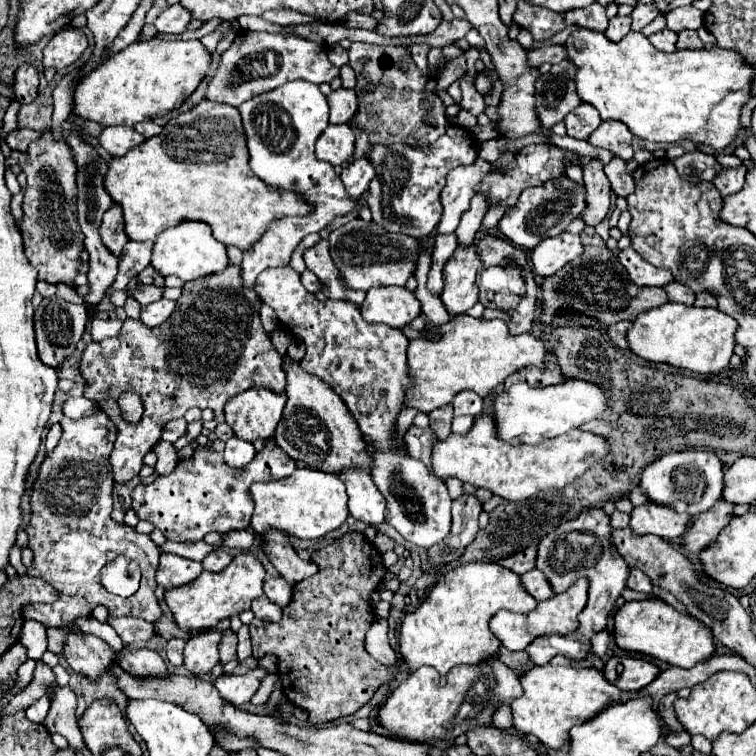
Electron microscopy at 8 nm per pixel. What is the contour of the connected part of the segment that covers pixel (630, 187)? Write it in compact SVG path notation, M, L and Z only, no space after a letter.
M615 157L611 163L607 163L605 165L605 173L607 173L609 181L611 181L613 193L617 193L621 197L627 197L627 195L631 195L631 191L635 191L635 181L625 171L625 161L623 159Z

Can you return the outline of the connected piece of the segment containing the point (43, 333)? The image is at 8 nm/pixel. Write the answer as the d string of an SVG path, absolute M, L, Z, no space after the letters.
M59 297L43 299L39 309L35 311L35 335L37 335L35 339L37 339L37 347L43 363L51 367L59 367L61 361L75 351L75 345L79 343L85 331L85 323L87 323L87 309L83 305L67 303Z

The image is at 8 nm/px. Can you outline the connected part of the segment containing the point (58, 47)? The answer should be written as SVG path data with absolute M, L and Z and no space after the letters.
M63 29L51 37L43 49L43 67L55 67L57 71L75 63L87 49L87 37L79 29Z

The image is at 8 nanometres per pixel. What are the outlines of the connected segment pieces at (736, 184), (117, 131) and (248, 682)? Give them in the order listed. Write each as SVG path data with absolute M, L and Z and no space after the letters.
M745 165L737 167L737 169L725 169L723 175L719 175L719 179L713 179L713 185L719 189L721 197L729 197L737 191L743 189L745 185Z
M119 125L119 127L105 127L101 133L101 145L115 157L125 155L127 151L131 151L133 147L139 147L141 143L145 143L145 135L137 133L133 127L127 125Z
M255 667L247 675L221 675L215 681L215 687L227 703L241 707L241 705L251 701L251 697L255 695L255 691L257 691L257 687L265 675L267 673L261 667Z

